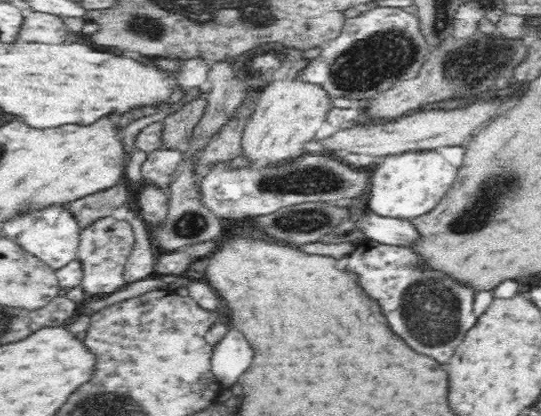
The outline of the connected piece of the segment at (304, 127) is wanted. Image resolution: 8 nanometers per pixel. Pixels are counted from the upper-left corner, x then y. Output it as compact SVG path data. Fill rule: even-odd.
M298 79L273 80L261 86L258 91L257 106L253 118L248 122L241 138L243 146L242 157L250 160L253 166L261 167L266 163L275 163L284 159L298 158L304 151L304 143L309 138L315 136L320 130L320 126L327 120L330 110L330 101L332 97L320 86L320 83L312 83Z

